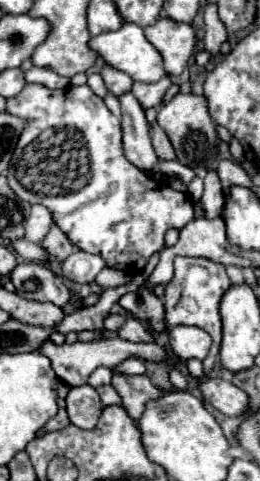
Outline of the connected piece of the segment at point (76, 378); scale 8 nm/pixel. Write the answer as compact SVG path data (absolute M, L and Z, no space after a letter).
M106 338L106 340L100 340L100 342L74 342L74 344L62 344L62 346L56 346L52 344L50 340L42 346L40 350L50 362L52 362L52 370L56 372L56 376L66 382L68 386L82 386L86 384L88 376L98 368L98 366L108 366L108 368L114 368L116 364L120 364L122 360L126 358L142 358L142 360L154 360L154 362L170 362L170 358L166 356L164 348L154 344L154 342L148 342L148 344L134 344L134 342L126 342L126 340L118 340L118 338Z

